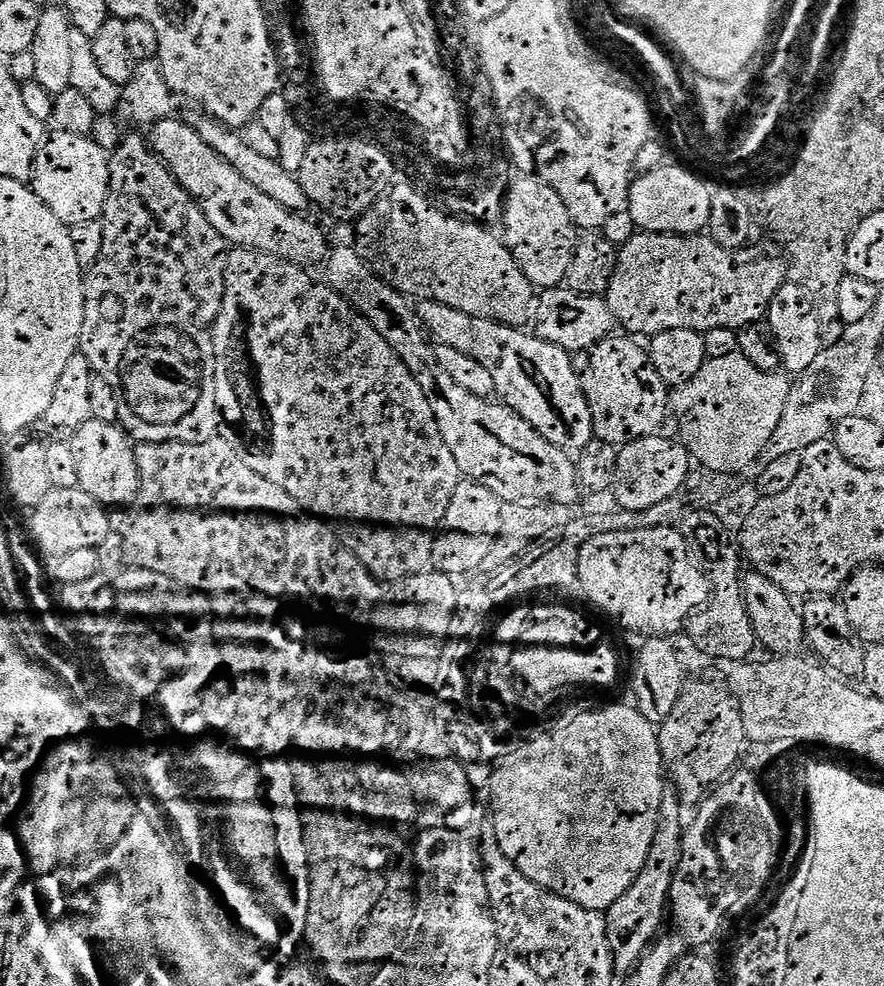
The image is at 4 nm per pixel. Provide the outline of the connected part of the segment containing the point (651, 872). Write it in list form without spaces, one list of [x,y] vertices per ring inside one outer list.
[[[658,836],[653,842],[650,854],[647,856],[646,866],[639,872],[638,878],[631,884],[626,892],[608,909],[608,937],[616,950],[618,964],[622,968],[632,970],[637,961],[653,945],[661,935],[662,922],[666,920],[666,913],[670,904],[673,878],[680,868],[681,854],[683,852],[683,839],[677,836]]]

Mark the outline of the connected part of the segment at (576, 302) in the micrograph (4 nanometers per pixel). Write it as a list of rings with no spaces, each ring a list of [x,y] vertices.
[[[572,286],[549,287],[540,300],[540,321],[535,331],[539,339],[549,340],[573,353],[587,353],[595,344],[613,335],[614,326],[617,327],[615,311],[603,295],[587,296],[586,291],[577,290]]]

